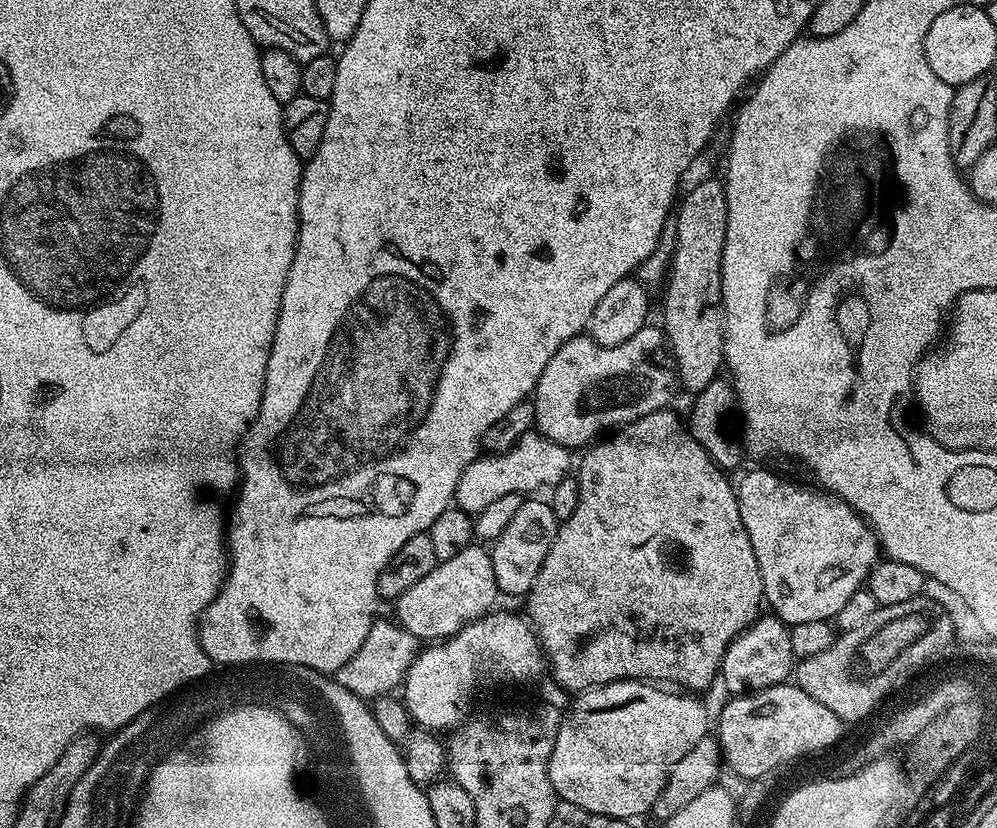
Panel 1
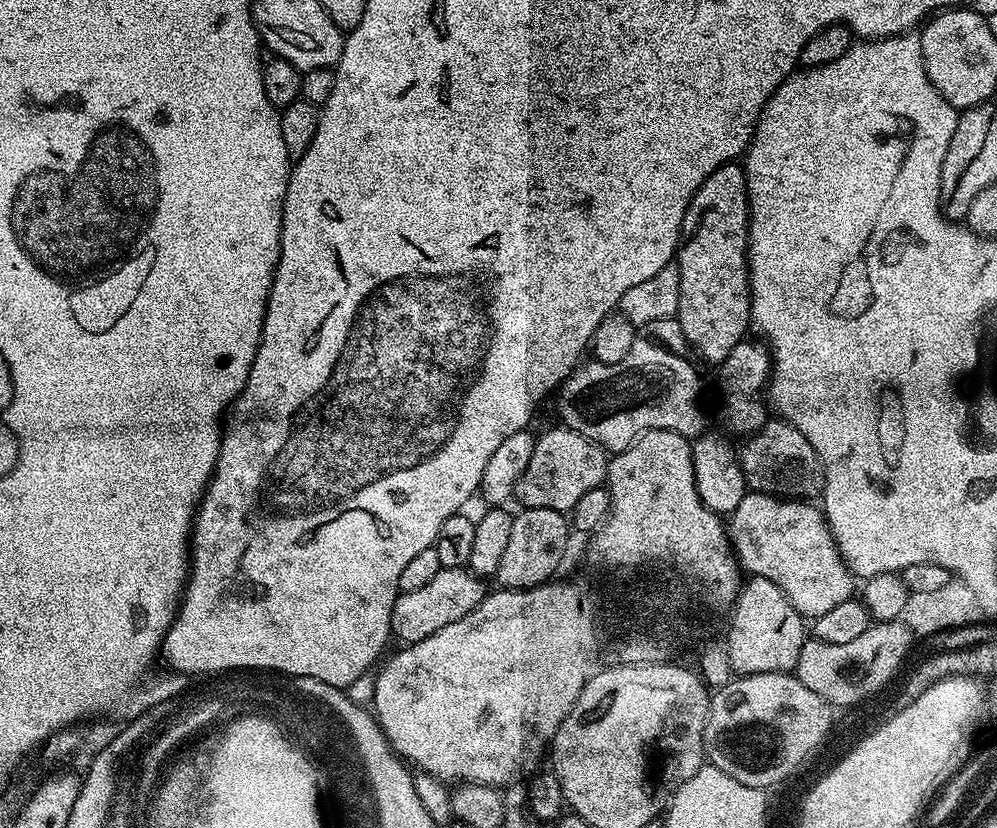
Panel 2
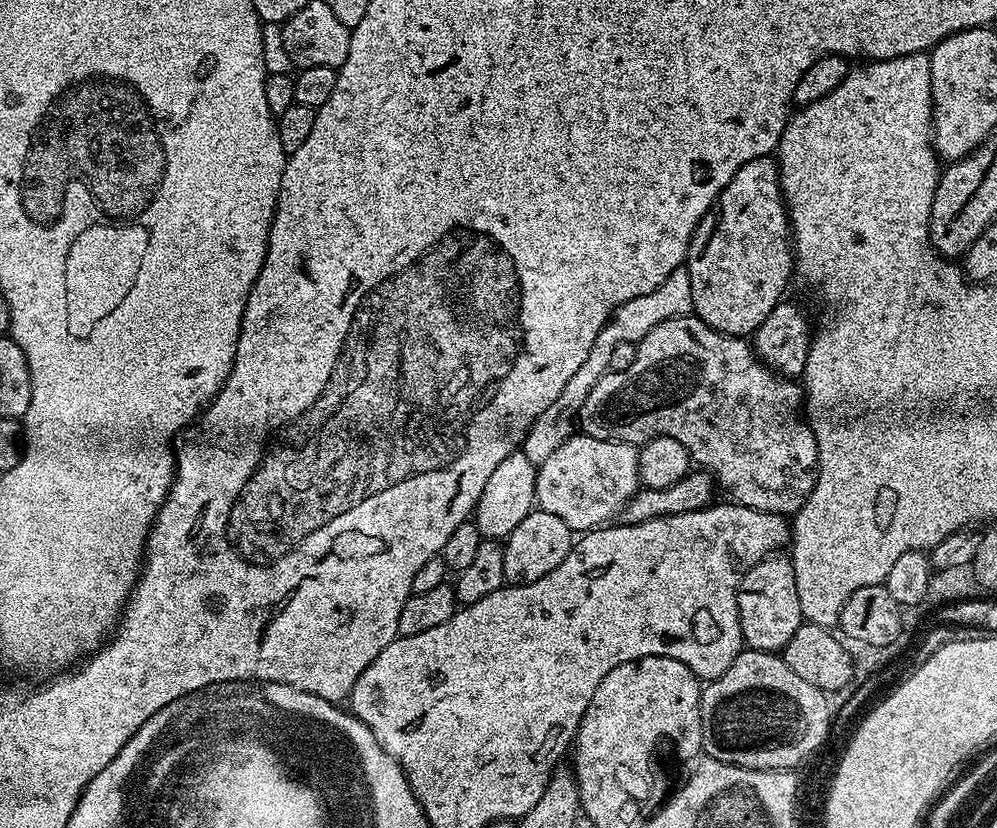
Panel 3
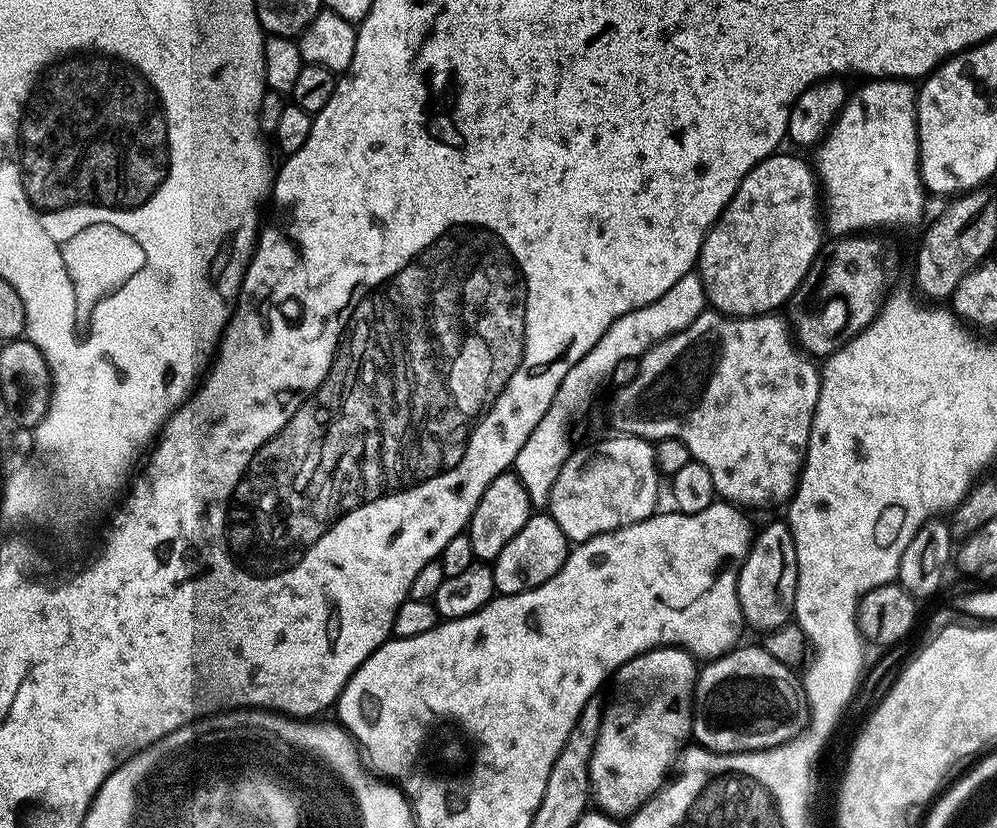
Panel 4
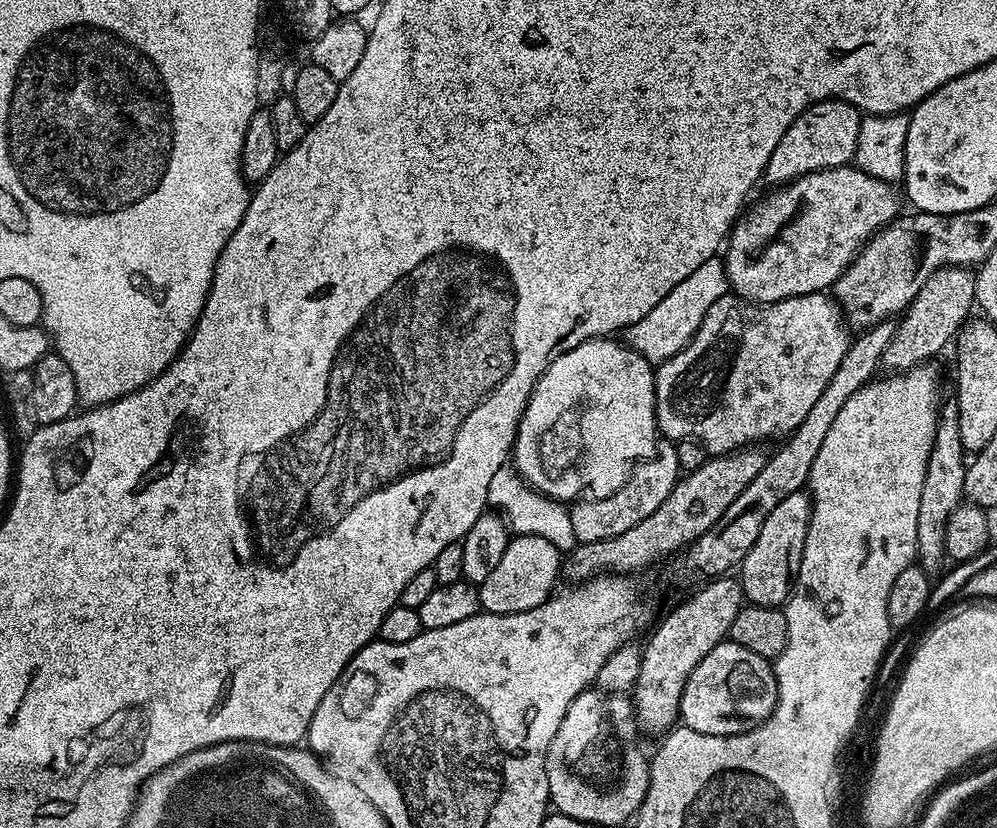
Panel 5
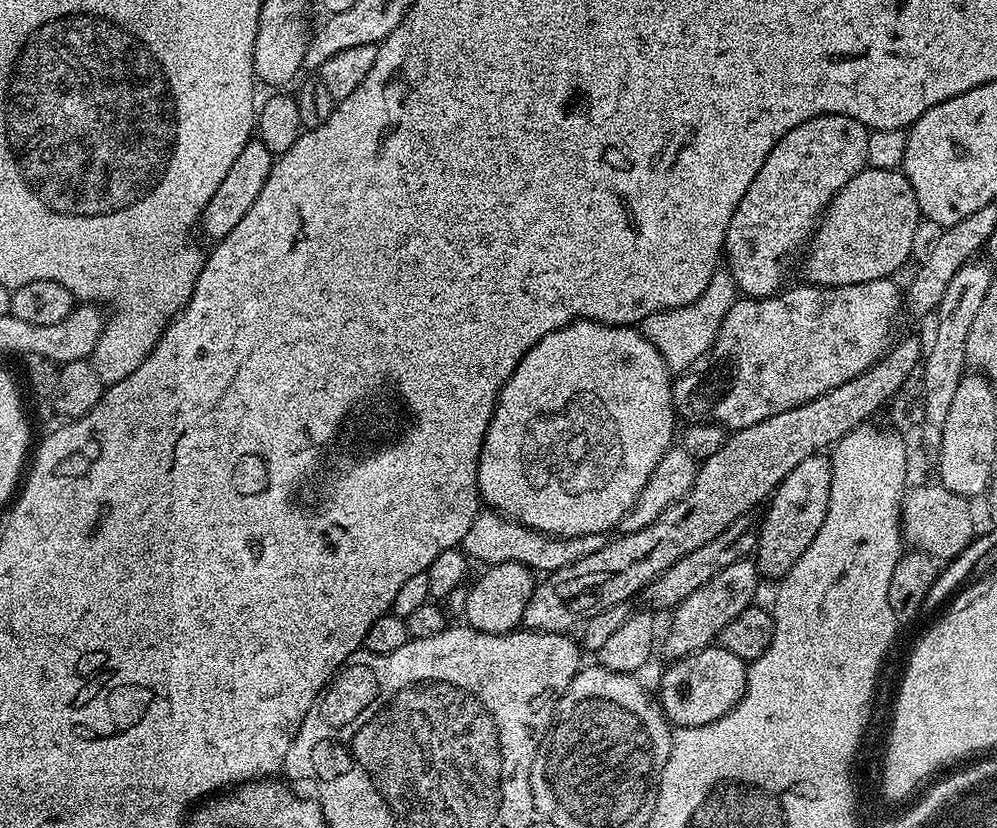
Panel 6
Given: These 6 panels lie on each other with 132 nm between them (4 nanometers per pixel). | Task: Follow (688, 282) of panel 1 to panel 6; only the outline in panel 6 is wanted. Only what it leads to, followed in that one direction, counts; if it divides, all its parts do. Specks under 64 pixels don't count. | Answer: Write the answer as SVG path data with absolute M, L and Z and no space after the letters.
M866 166L828 204L828 209L820 217L820 223L807 245L808 257L804 260L804 272L811 283L825 288L850 286L862 282L887 280L895 277L896 271L908 260L912 247L916 244L916 231L922 225L918 198L914 198L914 186L904 177L903 171L895 168L874 168Z

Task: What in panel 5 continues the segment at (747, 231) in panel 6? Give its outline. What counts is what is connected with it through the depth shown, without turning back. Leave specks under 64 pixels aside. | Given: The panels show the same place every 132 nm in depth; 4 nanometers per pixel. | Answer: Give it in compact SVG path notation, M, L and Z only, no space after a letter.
M823 100L812 104L802 115L794 118L790 130L786 130L786 134L782 134L782 142L778 142L778 146L774 146L774 154L770 154L770 162L764 167L763 179L769 180L772 186L786 186L791 180L796 180L799 176L805 176L811 172L851 165L858 146L861 119L860 109L844 100Z

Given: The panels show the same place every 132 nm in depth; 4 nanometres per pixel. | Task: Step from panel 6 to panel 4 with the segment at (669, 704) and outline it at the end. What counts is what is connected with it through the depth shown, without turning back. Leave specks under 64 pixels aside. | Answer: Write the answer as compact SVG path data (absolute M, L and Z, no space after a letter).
M737 646L707 661L696 678L696 694L692 701L691 739L712 752L757 752L773 748L797 736L806 724L806 701L801 681L791 667L774 658L763 646Z

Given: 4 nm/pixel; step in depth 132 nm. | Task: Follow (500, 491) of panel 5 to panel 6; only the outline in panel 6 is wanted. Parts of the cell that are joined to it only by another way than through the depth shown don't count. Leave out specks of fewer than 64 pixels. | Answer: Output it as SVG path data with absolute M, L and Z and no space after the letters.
M482 510L474 518L474 526L470 526L466 534L462 551L473 561L481 560L481 565L484 566L502 562L518 562L527 565L537 573L547 574L557 572L562 566L570 566L578 558L584 558L586 554L594 554L594 550L602 550L602 546L606 546L608 541L609 537L604 534L599 536L548 536L545 532L535 532L523 522L517 522L499 511Z

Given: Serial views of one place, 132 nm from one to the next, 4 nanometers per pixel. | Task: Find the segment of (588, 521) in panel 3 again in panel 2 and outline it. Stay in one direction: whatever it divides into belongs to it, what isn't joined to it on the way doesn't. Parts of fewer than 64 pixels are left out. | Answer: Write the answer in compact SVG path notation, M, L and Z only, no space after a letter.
M555 427L535 437L529 465L521 474L514 493L514 500L520 503L521 509L549 508L568 514L582 494L605 483L609 457L604 449L574 430Z

